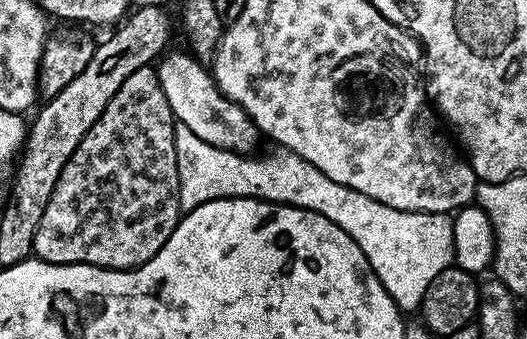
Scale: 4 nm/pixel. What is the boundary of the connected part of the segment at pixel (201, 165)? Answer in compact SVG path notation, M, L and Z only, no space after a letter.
M176 125L176 158L180 180L180 207L187 211L202 207L214 199L253 197L259 201L276 201L326 215L330 223L338 223L366 255L370 267L378 275L382 287L402 311L419 310L430 283L443 269L453 264L454 231L452 217L446 213L402 211L386 207L370 195L362 195L342 183L334 183L330 175L322 175L314 163L306 163L297 153L280 151L277 157L256 157L231 153L198 139L185 125Z

